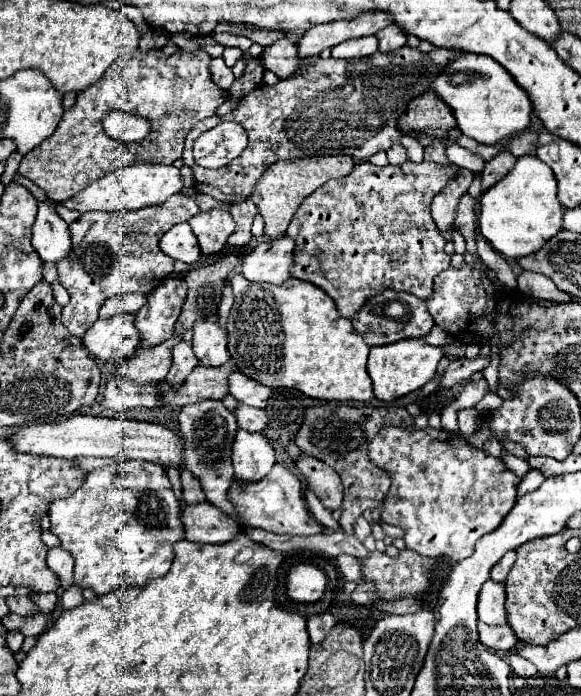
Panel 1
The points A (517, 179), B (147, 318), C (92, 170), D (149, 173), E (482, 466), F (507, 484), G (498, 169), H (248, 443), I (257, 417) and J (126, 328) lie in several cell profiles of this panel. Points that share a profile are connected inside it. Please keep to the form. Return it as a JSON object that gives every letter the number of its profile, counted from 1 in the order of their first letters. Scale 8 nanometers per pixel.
{"A":1,"B":2,"C":3,"D":4,"E":5,"F":5,"G":6,"H":7,"I":8,"J":9}

